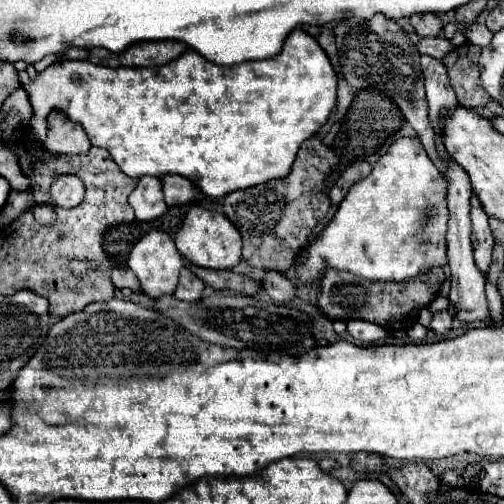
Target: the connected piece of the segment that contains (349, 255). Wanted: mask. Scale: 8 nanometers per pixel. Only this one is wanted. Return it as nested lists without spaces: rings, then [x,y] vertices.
[[[418,137],[398,139],[379,157],[372,167],[372,173],[350,187],[322,235],[310,247],[302,249],[298,257],[298,277],[302,283],[310,283],[330,265],[334,269],[362,275],[370,281],[406,281],[422,271],[446,265],[446,221],[448,207],[444,199],[444,177],[426,155]]]

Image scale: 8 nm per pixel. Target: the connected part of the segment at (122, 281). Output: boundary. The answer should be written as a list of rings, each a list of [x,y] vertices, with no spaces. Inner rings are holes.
[[[114,267],[110,269],[110,279],[114,283],[116,289],[122,289],[122,287],[130,287],[134,293],[140,295],[140,285],[136,281],[136,277],[132,277],[132,271],[130,269],[120,269],[120,267]]]

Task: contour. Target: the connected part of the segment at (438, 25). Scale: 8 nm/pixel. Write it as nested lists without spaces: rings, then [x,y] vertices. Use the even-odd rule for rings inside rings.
[[[422,13],[422,15],[412,15],[410,25],[420,37],[436,37],[442,31],[442,21],[438,15],[432,13]]]

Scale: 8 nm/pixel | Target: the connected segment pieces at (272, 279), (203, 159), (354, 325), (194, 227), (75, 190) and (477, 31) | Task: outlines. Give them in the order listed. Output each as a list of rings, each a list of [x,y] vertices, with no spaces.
[[[268,271],[266,279],[262,283],[264,283],[266,293],[278,305],[286,305],[288,301],[292,301],[296,297],[296,285],[290,279],[286,279],[284,275],[280,275],[278,271]]]
[[[294,29],[284,49],[262,61],[222,67],[192,51],[160,67],[98,67],[90,61],[56,61],[34,79],[28,77],[28,99],[34,109],[28,131],[42,145],[48,115],[62,111],[68,121],[82,125],[92,145],[106,149],[128,177],[182,175],[204,195],[224,197],[236,189],[286,177],[300,145],[316,133],[336,107],[336,73],[326,53],[302,29]]]
[[[352,319],[347,323],[347,332],[360,341],[376,341],[376,339],[384,339],[386,337],[386,329],[382,325],[376,323],[368,323],[368,321],[360,321],[360,319]]]
[[[192,205],[188,209],[186,219],[174,237],[174,243],[186,263],[204,267],[204,269],[216,269],[216,271],[234,269],[240,261],[240,251],[242,251],[242,237],[236,231],[236,227],[228,221],[228,217],[224,217],[222,213],[198,207],[198,205]]]
[[[72,175],[56,177],[52,183],[52,197],[58,207],[72,209],[84,199],[84,183]]]
[[[472,23],[472,25],[468,25],[466,31],[464,31],[464,35],[466,35],[466,39],[468,39],[472,45],[478,45],[478,47],[486,47],[486,45],[490,45],[490,41],[492,41],[492,33],[490,33],[488,27],[482,25],[482,23]]]

